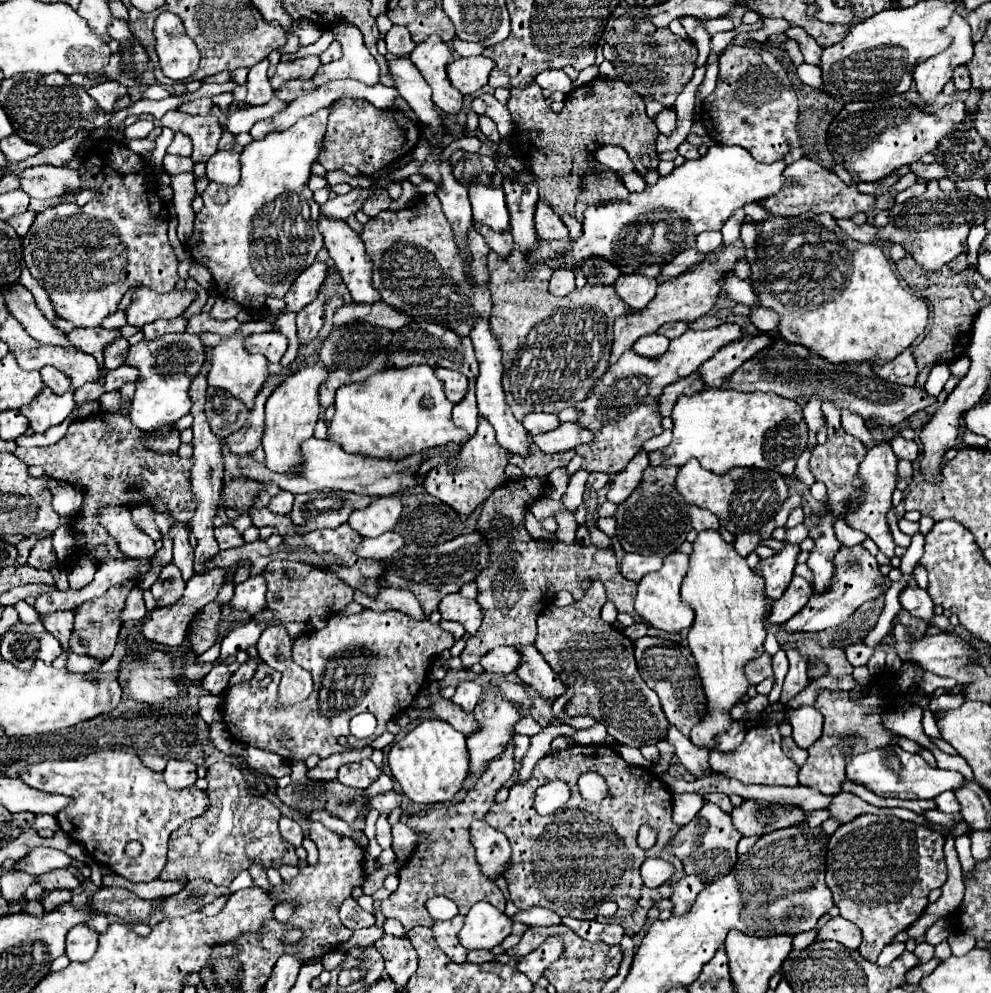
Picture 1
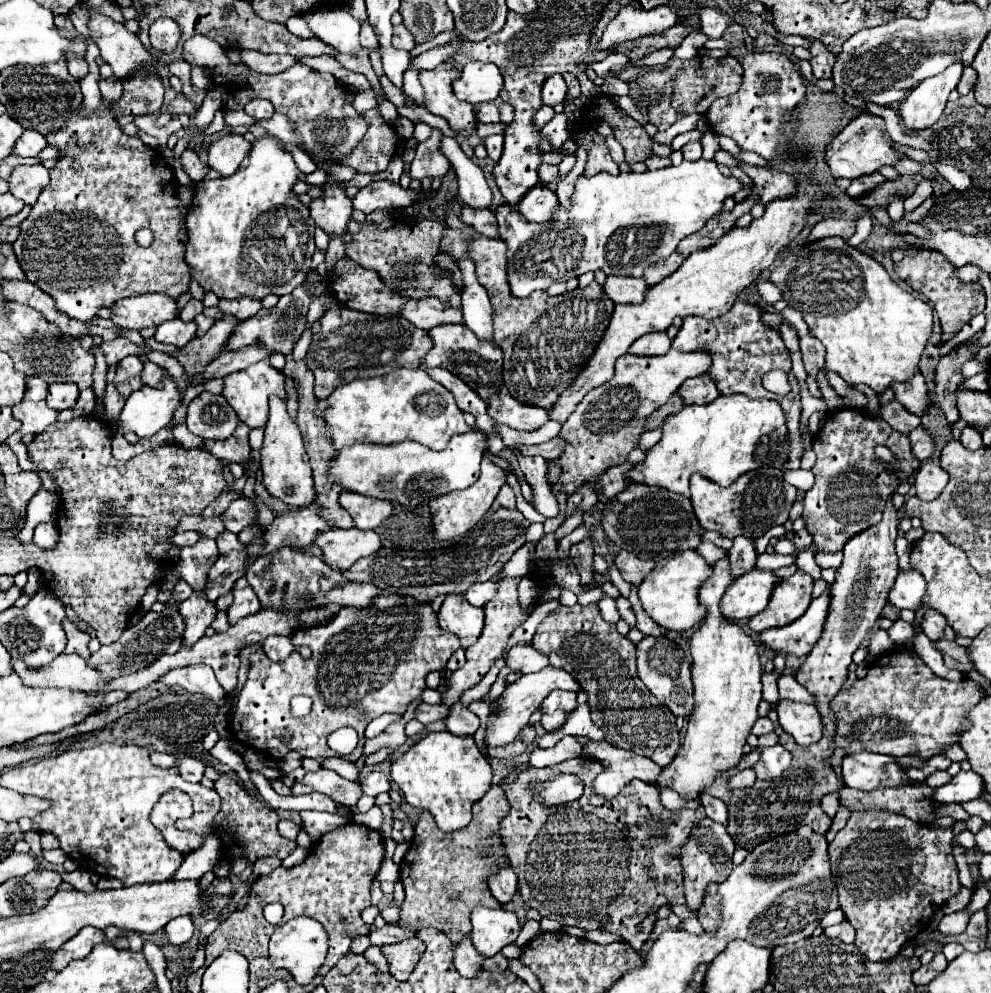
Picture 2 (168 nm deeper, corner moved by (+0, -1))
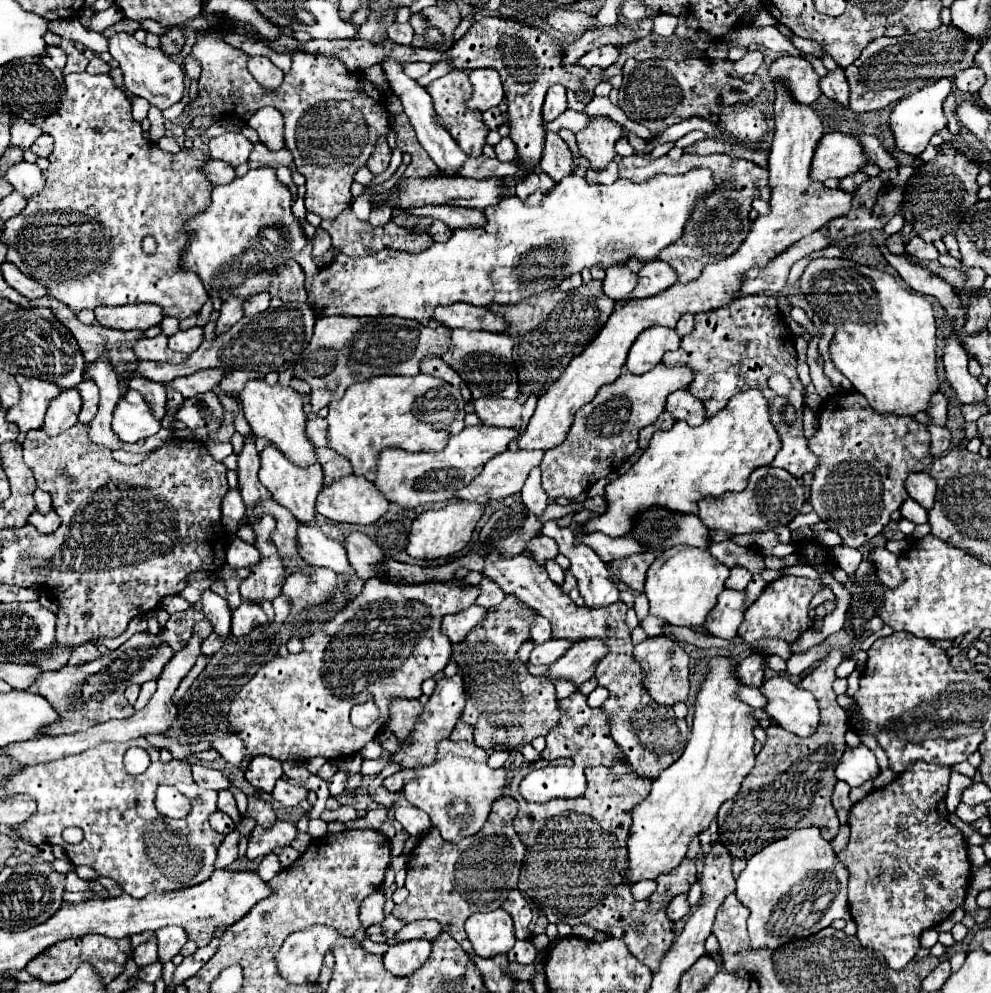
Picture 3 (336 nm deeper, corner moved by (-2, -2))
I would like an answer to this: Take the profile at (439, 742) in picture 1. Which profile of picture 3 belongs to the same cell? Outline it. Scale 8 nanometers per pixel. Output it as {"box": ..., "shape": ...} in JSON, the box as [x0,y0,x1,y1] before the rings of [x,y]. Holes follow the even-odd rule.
{"box":[403,740,507,842],"shape":[[[441,740],[437,746],[437,758],[433,764],[429,766],[415,766],[415,780],[407,780],[403,786],[403,794],[407,798],[409,804],[413,804],[415,808],[421,808],[429,814],[431,822],[439,828],[441,836],[449,842],[459,842],[465,836],[471,836],[475,832],[479,832],[487,820],[487,814],[491,812],[491,802],[499,796],[503,796],[503,788],[507,786],[507,772],[505,768],[493,770],[487,766],[487,752],[483,748],[479,748],[473,742],[453,742],[453,740]]]}

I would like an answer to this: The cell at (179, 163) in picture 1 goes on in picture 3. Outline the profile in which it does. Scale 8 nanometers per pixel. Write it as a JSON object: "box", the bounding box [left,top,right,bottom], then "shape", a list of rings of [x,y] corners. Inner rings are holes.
{"box":[201,160,235,186],"shape":[[[207,160],[207,162],[203,162],[201,170],[207,176],[207,180],[215,186],[217,184],[227,184],[235,178],[235,170],[229,164],[221,162],[221,160]]]}

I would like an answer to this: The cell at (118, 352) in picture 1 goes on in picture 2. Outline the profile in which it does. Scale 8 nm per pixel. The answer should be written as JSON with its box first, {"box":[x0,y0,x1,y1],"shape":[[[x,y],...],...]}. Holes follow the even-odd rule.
{"box":[115,357,143,399],"shape":[[[125,357],[123,361],[119,361],[117,367],[117,375],[115,375],[115,387],[117,391],[127,399],[133,391],[141,389],[141,371],[143,371],[143,363],[139,357]]]}

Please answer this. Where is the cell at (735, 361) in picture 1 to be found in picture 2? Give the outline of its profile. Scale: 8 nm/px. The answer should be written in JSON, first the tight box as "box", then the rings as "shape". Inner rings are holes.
{"box":[679,375,719,405],"shape":[[[701,375],[701,377],[693,377],[689,381],[685,381],[679,391],[685,405],[707,405],[709,401],[719,397],[719,391],[715,387],[715,383],[711,381],[711,377]]]}

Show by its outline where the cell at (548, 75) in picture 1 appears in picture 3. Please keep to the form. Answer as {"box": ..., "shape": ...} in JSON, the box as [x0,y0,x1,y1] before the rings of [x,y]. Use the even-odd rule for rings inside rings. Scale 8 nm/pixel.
{"box":[543,84,567,122],"shape":[[[553,84],[553,86],[547,90],[545,106],[543,106],[543,120],[545,120],[545,122],[555,120],[561,112],[567,110],[565,92],[567,92],[567,90],[565,90],[565,86],[561,86],[561,84]]]}

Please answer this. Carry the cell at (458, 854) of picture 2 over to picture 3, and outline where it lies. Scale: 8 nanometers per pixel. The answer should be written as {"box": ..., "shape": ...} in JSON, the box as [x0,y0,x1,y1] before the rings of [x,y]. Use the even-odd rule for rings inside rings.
{"box":[393,796,525,954],"shape":[[[511,796],[497,798],[491,804],[491,814],[485,826],[461,842],[443,840],[439,830],[431,826],[409,854],[405,880],[409,896],[405,904],[393,908],[393,916],[405,922],[419,918],[437,920],[443,930],[449,932],[467,954],[471,954],[473,948],[465,934],[465,920],[479,910],[497,910],[503,898],[507,898],[507,890],[517,886],[525,846],[513,830],[515,814],[517,802]]]}

